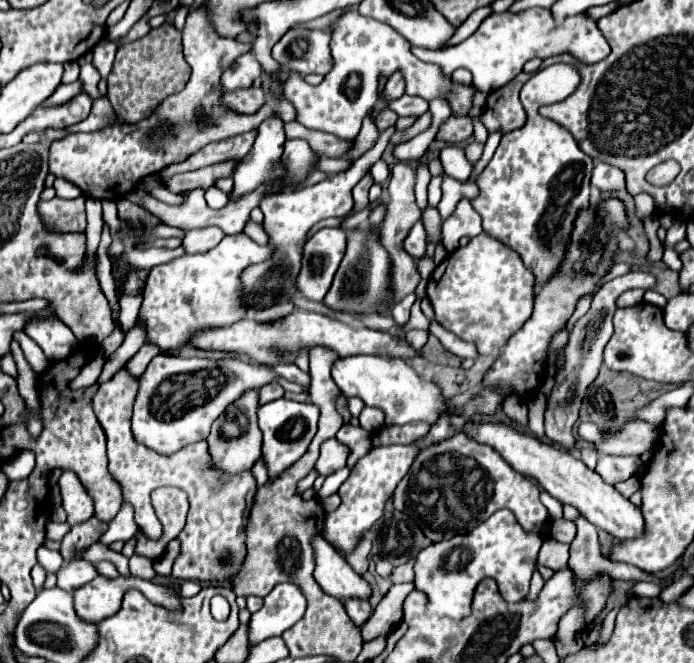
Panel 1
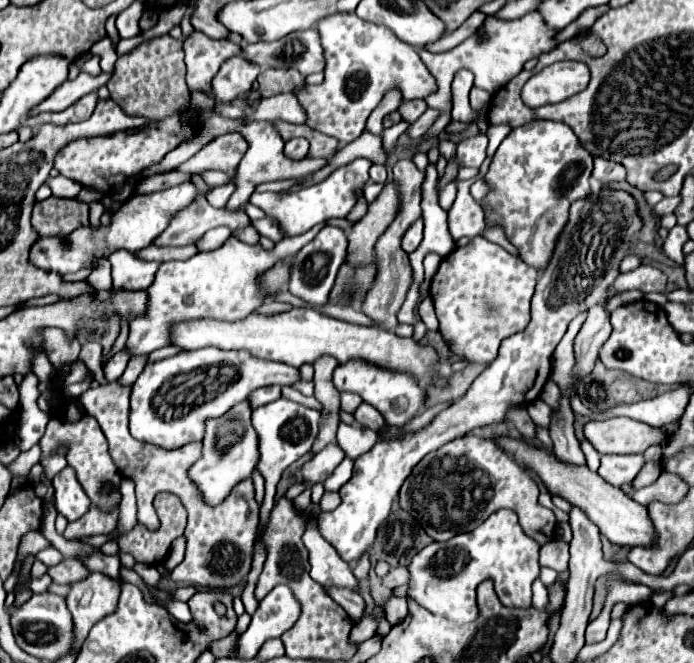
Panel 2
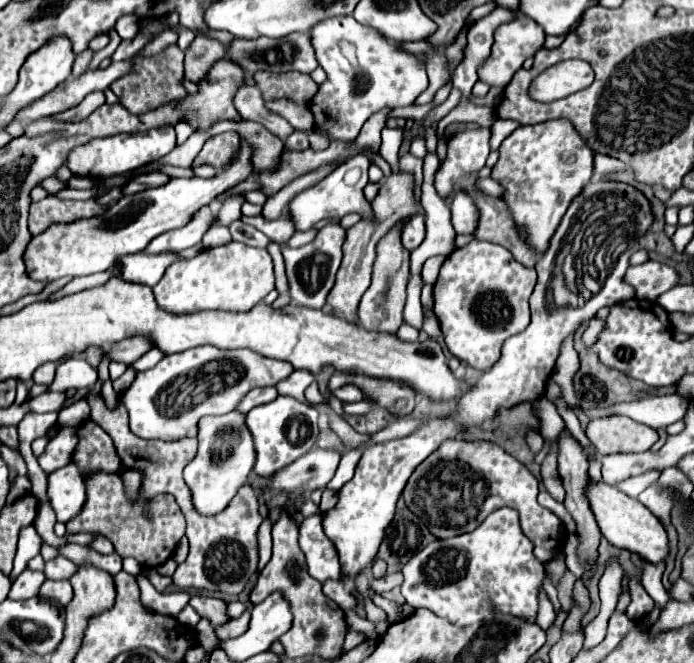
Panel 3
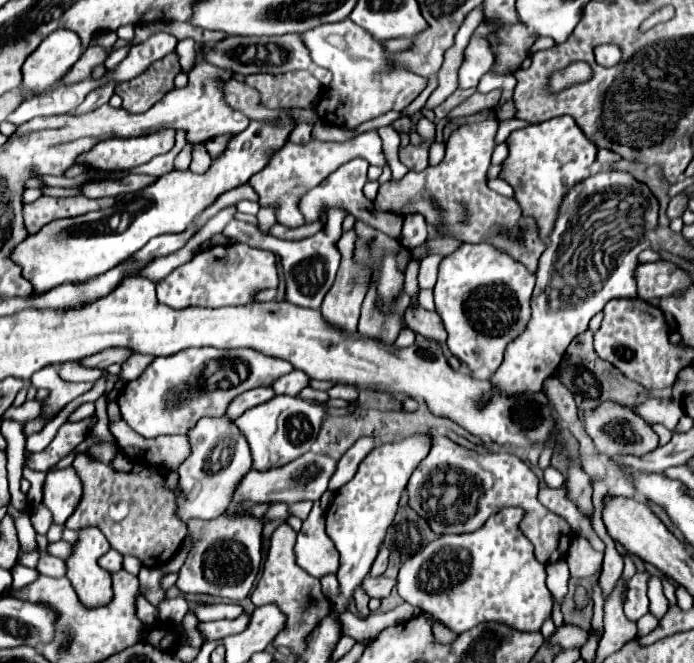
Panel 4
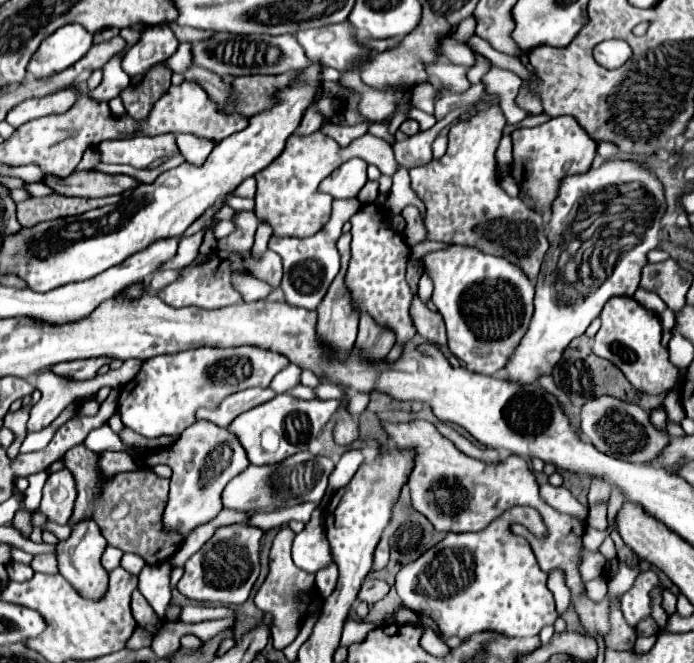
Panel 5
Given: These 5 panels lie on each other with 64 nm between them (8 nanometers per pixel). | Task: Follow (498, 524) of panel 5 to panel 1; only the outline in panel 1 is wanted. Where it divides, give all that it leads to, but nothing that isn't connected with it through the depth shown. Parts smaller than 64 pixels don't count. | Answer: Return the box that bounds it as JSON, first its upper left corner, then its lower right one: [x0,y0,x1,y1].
[416,510,540,618]

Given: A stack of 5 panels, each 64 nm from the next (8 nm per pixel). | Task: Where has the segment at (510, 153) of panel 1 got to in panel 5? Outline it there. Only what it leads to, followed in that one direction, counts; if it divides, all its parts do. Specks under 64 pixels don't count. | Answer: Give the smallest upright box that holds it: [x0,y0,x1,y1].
[512,116,596,212]

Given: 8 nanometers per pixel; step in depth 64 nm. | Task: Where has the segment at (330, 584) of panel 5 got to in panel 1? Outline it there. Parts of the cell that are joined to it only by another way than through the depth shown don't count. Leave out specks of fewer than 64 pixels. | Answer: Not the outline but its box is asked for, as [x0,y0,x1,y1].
[342,598,372,626]

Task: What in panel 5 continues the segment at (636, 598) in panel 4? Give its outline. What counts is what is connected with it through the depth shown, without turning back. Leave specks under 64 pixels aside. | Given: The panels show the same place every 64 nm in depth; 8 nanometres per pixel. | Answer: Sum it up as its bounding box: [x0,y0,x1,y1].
[622,572,662,626]

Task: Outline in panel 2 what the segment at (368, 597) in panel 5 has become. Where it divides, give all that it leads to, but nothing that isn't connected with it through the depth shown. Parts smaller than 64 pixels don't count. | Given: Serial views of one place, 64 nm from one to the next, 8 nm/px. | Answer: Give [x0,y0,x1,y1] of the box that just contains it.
[382,566,410,588]

